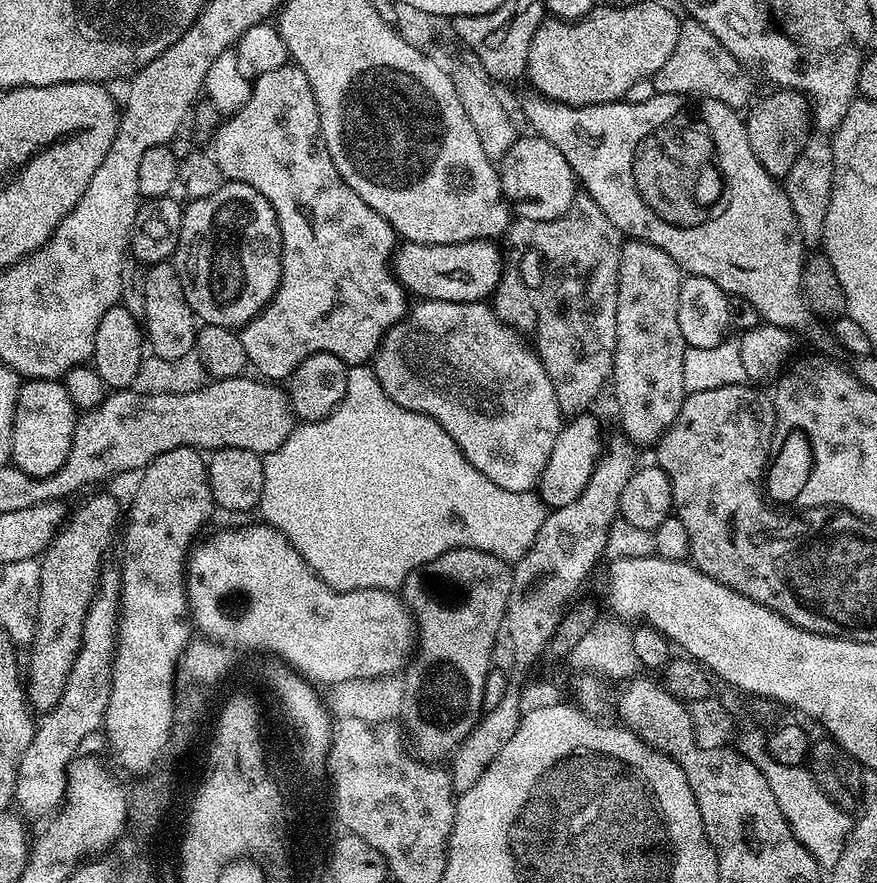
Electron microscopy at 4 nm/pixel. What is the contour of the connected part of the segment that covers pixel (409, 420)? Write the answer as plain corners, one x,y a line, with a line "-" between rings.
353,364
349,367
346,378
346,394
342,402
324,420
309,420
300,422
293,427
292,433
278,446
278,450
267,453
263,457
265,481
262,484
262,494
258,505
263,523
271,524
278,529
285,538
302,554
302,558
315,564
318,578
326,582
339,592
349,592
355,588
386,588
396,590
403,585
404,579
414,570
418,570
426,562
438,558
455,548
473,548
482,550
486,554
494,554
500,560
515,562
522,559
530,550
538,530
542,530
542,522
546,515
546,509
535,491
515,492
514,490
502,490
502,486
494,486
482,470
474,470
474,466
458,450
454,438
434,422
426,414
418,414
414,410
406,410
398,406
382,390
375,371
368,364

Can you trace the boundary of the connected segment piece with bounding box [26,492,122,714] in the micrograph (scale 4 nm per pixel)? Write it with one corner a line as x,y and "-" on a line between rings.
100,492
71,509
62,527
44,549
40,562
40,597
38,626
30,645
32,657
26,664
26,695
36,714
49,712
66,690
66,678
82,642
82,626
100,586
100,573
105,567
104,555
112,535
117,535
116,519
122,516
122,504
108,492

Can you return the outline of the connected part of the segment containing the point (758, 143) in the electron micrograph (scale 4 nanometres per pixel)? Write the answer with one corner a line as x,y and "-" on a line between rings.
789,88
772,90
769,96
758,100
751,105
747,113
749,116
746,116
750,150
754,150
754,158
762,162
762,170
771,176
782,178
790,166
794,166
798,154
802,154
802,146
806,146
808,137
812,134
812,107
808,105
808,97

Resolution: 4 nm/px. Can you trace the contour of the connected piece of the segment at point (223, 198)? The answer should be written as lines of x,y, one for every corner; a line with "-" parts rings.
224,182
206,197
189,199
174,263
197,321
243,328
273,300
280,285
280,226
274,206
254,186
235,182

